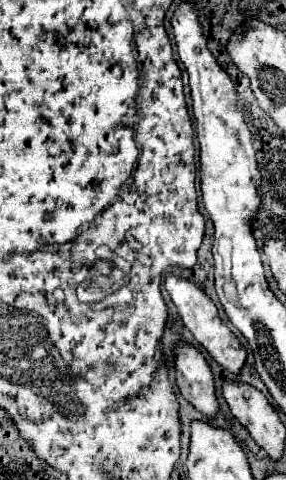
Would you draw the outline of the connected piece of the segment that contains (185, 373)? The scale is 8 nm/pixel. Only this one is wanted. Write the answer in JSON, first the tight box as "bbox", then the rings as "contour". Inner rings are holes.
{"bbox":[173,341,219,415],"contour":[[[177,341],[173,345],[175,357],[175,379],[181,395],[203,415],[215,415],[219,403],[215,397],[211,369],[199,349],[187,341]]]}

